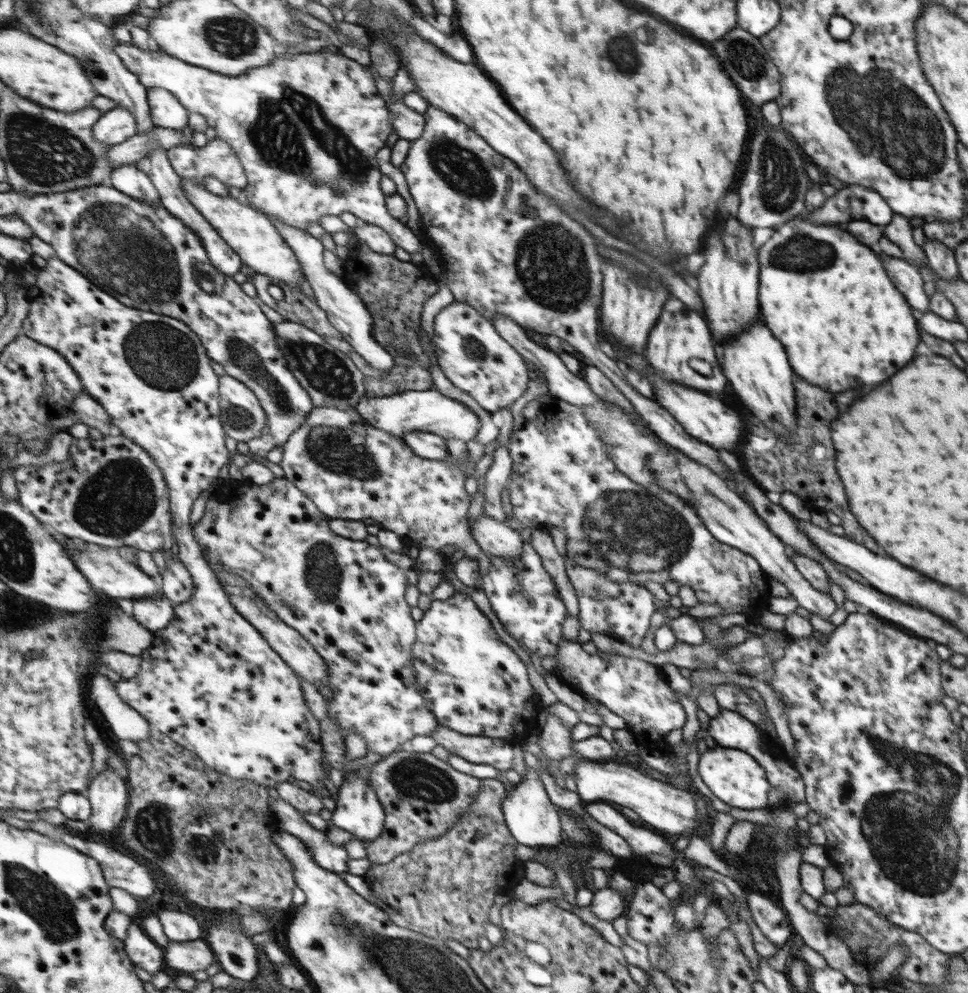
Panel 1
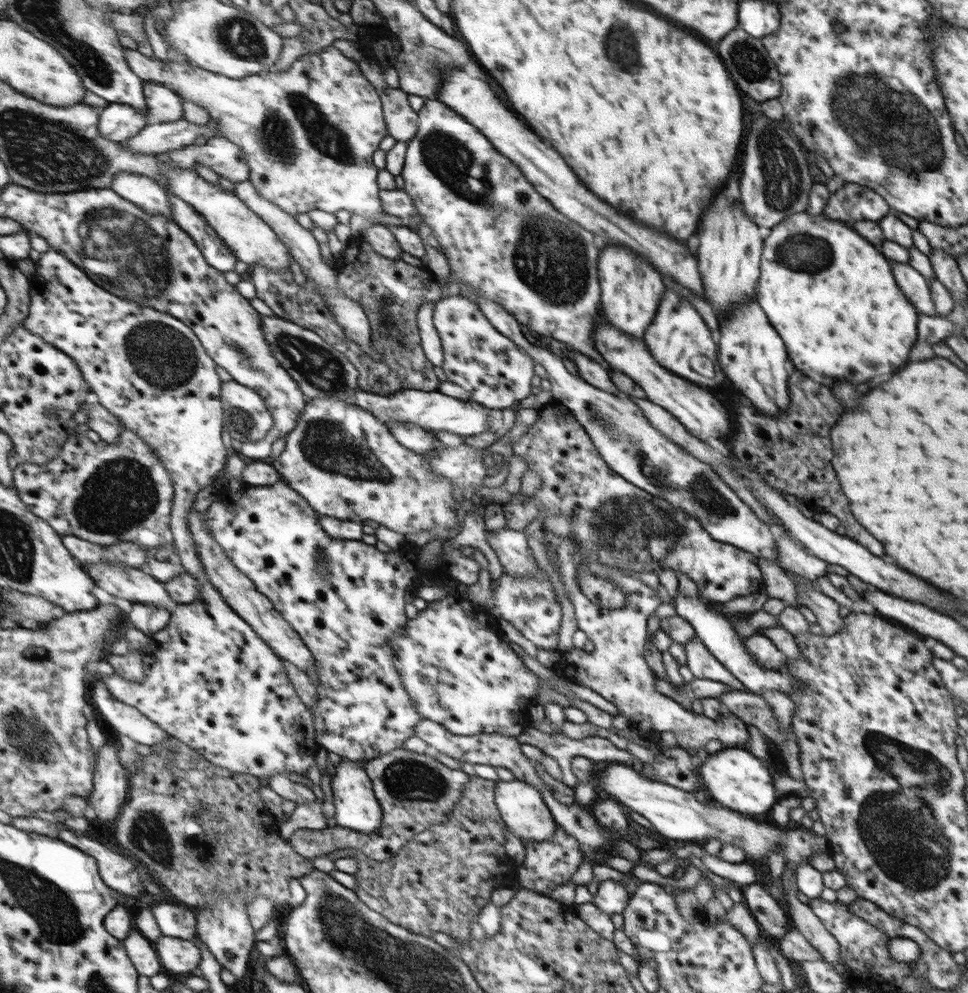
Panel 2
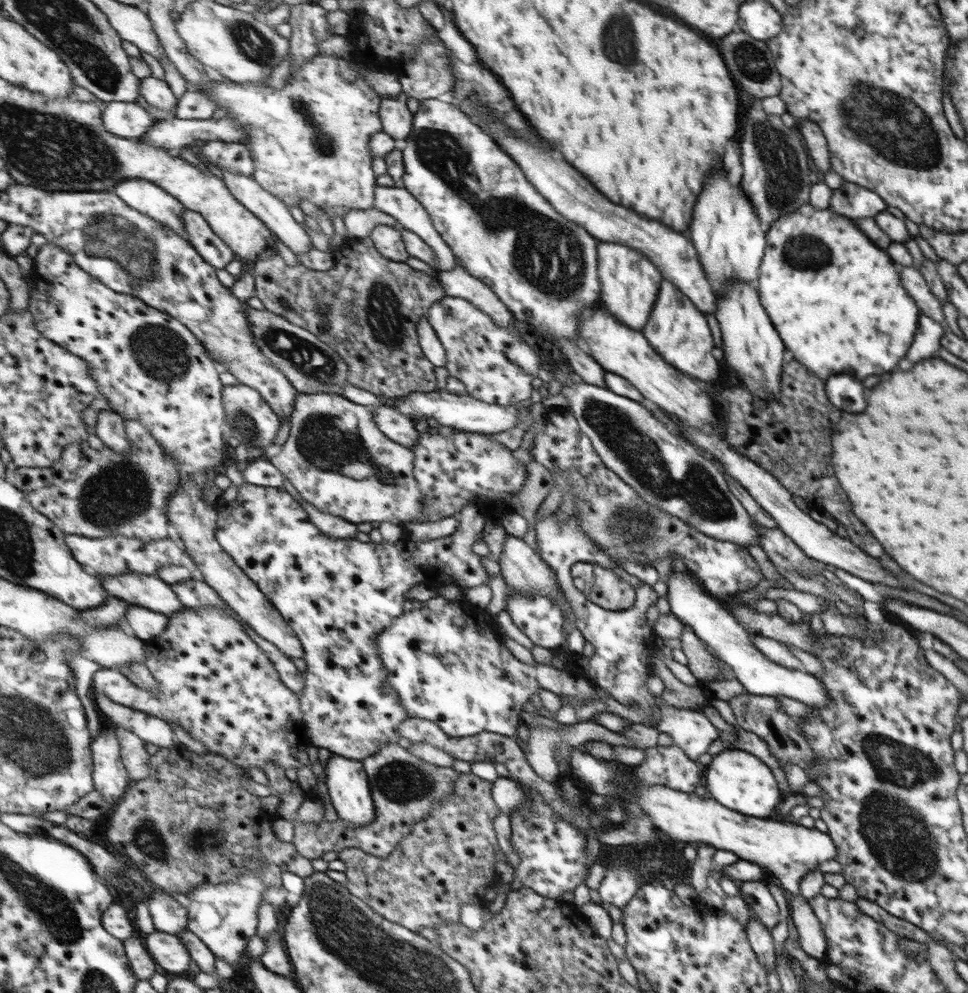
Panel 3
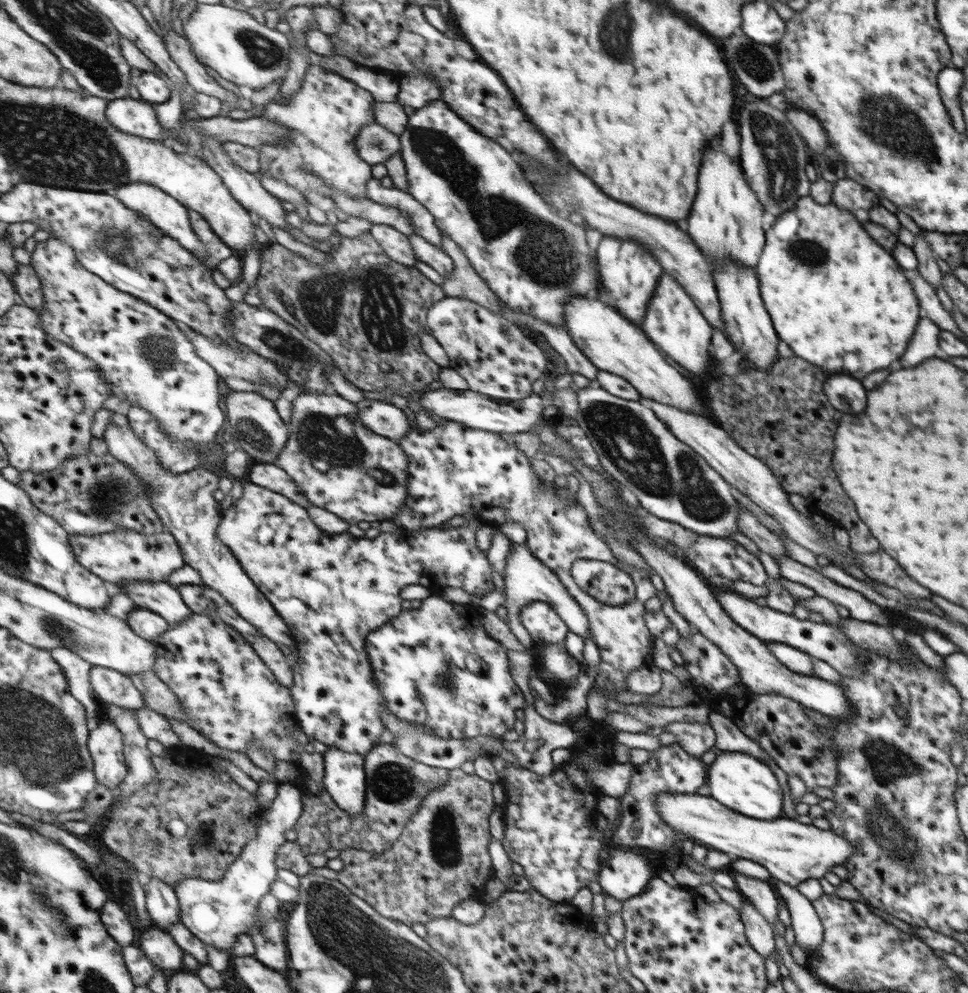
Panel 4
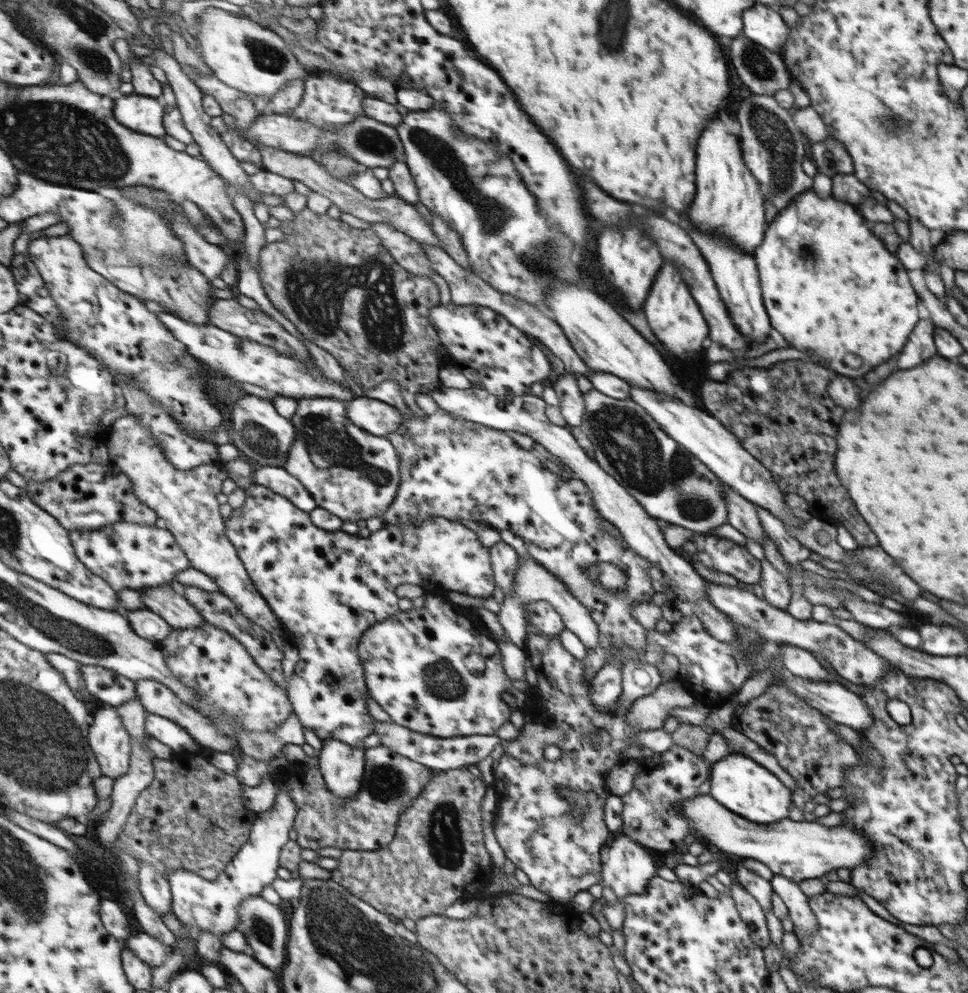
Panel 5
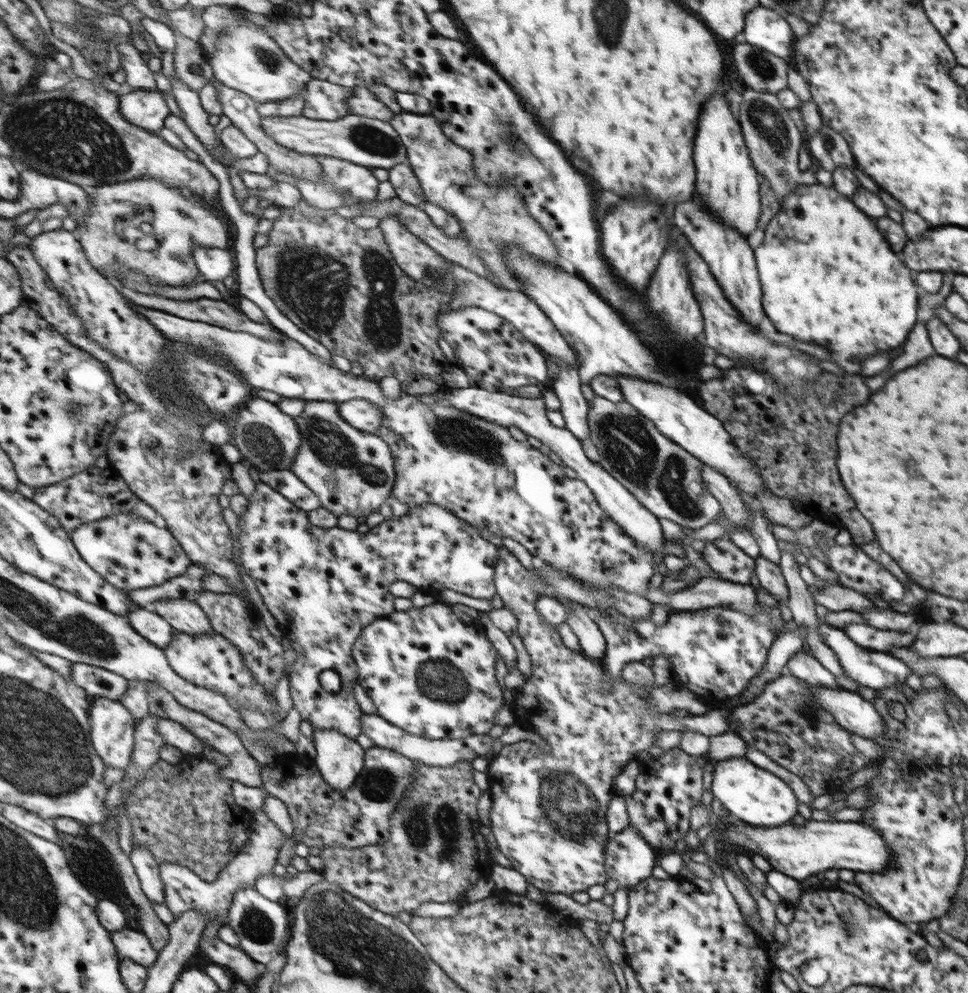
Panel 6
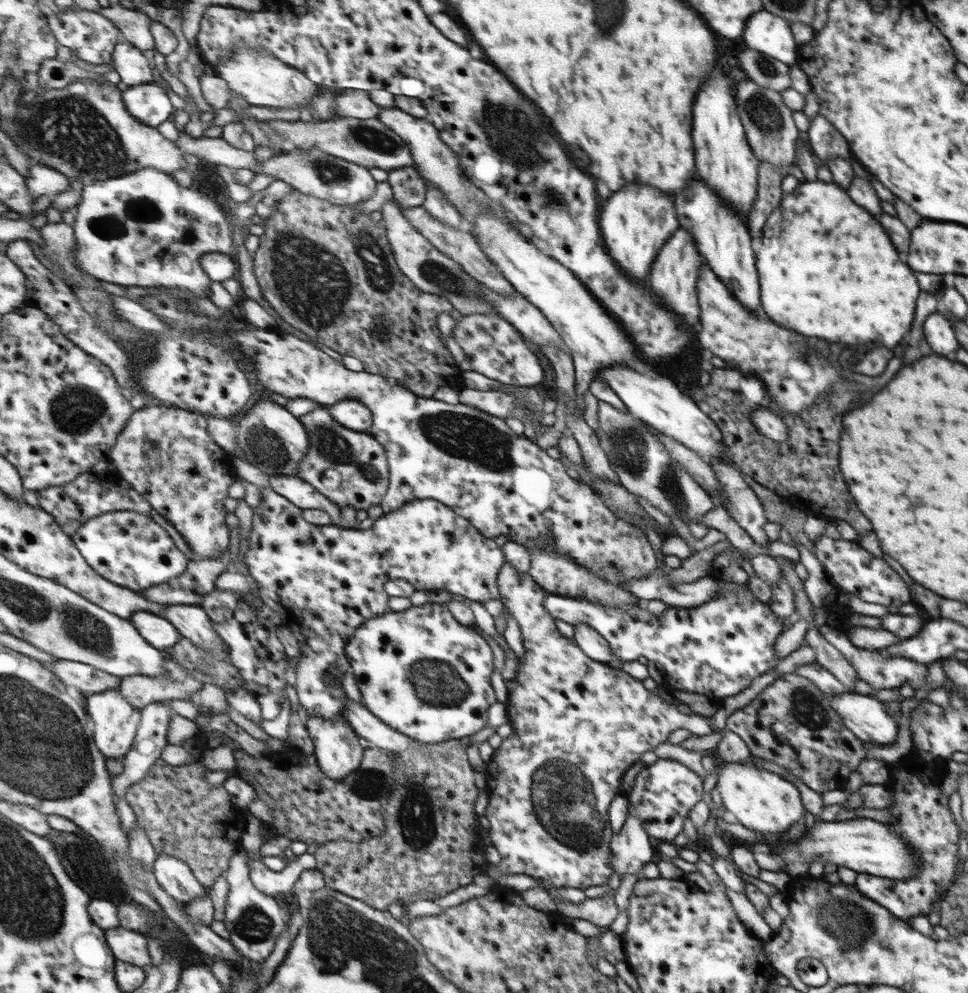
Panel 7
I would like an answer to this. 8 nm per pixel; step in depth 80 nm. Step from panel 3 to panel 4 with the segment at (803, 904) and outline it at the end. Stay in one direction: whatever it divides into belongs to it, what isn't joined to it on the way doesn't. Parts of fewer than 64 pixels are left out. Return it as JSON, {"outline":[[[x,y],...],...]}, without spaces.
{"outline":[[[770,880],[773,888],[790,914],[790,925],[794,932],[795,944],[808,955],[822,941],[822,924],[816,915],[811,901],[796,888],[778,880]]]}

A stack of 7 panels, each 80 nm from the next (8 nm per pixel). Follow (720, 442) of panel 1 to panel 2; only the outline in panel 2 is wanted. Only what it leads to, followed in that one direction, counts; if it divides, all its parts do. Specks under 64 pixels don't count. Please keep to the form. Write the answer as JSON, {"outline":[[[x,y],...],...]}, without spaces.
{"outline":[[[600,324],[594,332],[594,344],[598,348],[599,354],[609,360],[607,366],[611,366],[616,373],[621,372],[631,378],[637,386],[641,387],[646,394],[647,400],[664,408],[669,414],[672,414],[684,427],[685,430],[700,441],[707,438],[723,438],[731,434],[731,418],[727,410],[707,392],[693,384],[669,374],[665,368],[661,368],[651,354],[647,352],[645,344],[641,340],[635,340],[628,334],[615,330],[612,324]]]}

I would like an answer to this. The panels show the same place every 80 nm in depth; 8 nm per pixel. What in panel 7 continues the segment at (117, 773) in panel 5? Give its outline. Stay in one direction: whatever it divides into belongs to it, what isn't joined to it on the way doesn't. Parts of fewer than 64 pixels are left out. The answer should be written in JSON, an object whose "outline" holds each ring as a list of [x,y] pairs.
{"outline":[[[120,687],[111,688],[107,692],[87,695],[85,698],[85,707],[95,722],[94,744],[106,756],[107,760],[123,760],[132,751],[133,744],[136,743],[136,735],[141,726],[144,712],[129,704]]]}

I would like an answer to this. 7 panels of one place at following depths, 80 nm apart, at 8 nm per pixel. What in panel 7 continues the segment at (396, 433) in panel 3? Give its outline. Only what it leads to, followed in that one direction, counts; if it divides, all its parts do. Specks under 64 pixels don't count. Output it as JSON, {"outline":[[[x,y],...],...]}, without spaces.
{"outline":[[[342,400],[331,405],[330,411],[335,420],[357,432],[367,433],[374,425],[373,411],[358,400]]]}

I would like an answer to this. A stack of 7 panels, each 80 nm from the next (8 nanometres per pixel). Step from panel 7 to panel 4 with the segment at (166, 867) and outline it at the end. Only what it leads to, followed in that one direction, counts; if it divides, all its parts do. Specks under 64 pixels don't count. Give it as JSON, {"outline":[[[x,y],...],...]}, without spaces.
{"outline":[[[293,781],[279,785],[277,799],[265,810],[258,837],[246,845],[223,879],[213,882],[198,876],[178,882],[175,890],[182,912],[180,922],[204,943],[231,954],[238,936],[249,932],[256,923],[257,906],[278,878],[277,849],[287,842],[285,832],[289,828],[293,829],[303,814],[302,794],[303,791]]]}

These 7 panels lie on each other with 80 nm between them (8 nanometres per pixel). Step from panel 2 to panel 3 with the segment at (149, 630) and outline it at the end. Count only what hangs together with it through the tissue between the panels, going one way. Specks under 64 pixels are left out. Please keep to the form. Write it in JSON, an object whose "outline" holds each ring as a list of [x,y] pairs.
{"outline":[[[139,605],[129,608],[126,619],[136,636],[148,643],[152,638],[160,635],[168,627],[170,621],[166,614]]]}

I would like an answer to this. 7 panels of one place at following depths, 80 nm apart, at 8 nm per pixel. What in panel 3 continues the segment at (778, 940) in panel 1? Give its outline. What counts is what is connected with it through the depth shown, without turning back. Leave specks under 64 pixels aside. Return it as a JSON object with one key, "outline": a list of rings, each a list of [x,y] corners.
{"outline":[[[741,880],[735,883],[739,896],[749,907],[752,916],[769,929],[779,924],[779,910],[775,900],[767,891],[767,885],[763,885],[759,880],[747,882]]]}

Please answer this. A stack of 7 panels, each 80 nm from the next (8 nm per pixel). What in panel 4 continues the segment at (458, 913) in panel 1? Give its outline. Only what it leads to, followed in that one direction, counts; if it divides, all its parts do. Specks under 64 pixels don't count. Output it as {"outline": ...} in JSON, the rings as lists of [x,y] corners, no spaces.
{"outline":[[[451,770],[447,785],[435,789],[422,801],[420,811],[389,851],[383,854],[355,848],[341,851],[343,868],[338,872],[338,880],[383,916],[409,926],[452,917],[459,903],[481,899],[485,884],[495,876],[489,854],[494,839],[490,815],[497,807],[494,786],[476,774]]]}

